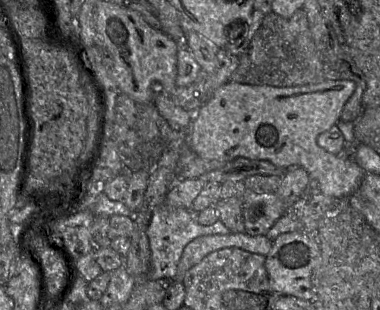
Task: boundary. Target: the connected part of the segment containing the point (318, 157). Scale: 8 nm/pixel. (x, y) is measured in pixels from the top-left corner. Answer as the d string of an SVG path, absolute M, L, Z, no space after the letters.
M328 80L316 84L291 87L250 85L228 81L217 88L211 98L193 115L193 123L187 131L190 148L205 160L233 161L236 158L267 160L277 167L304 168L309 176L311 193L329 197L350 197L359 187L364 170L352 158L334 155L317 144L317 136L340 120L344 104L353 94L356 84L352 80Z

